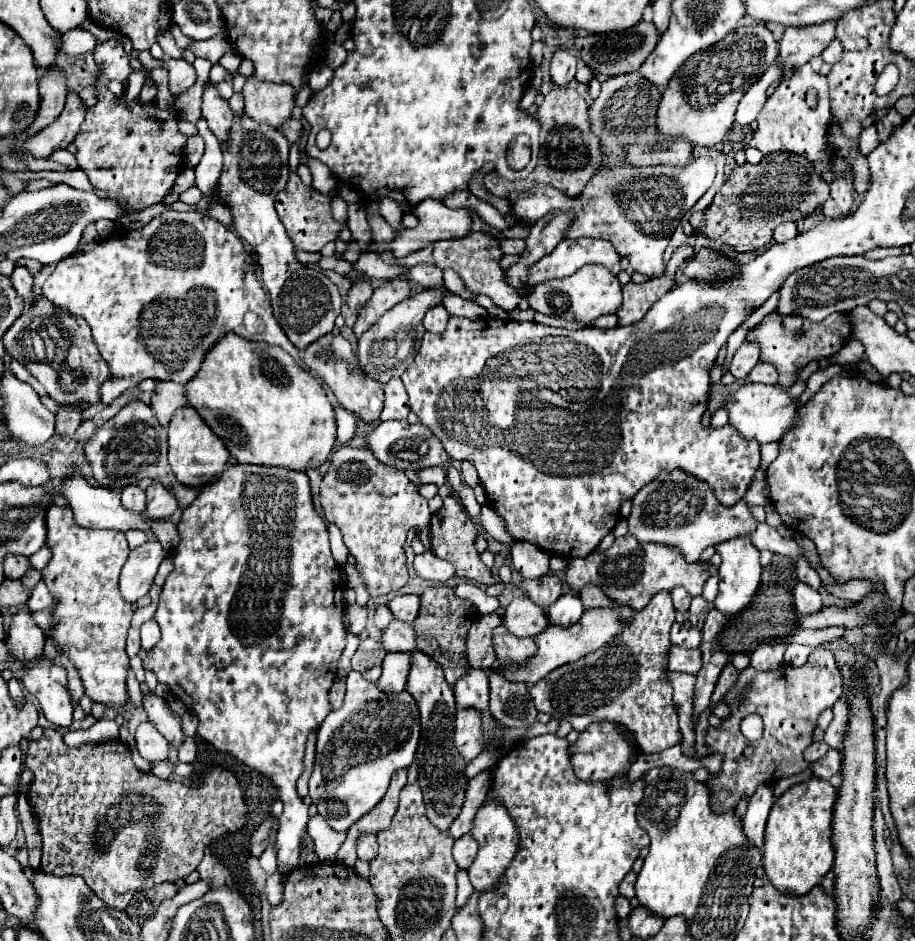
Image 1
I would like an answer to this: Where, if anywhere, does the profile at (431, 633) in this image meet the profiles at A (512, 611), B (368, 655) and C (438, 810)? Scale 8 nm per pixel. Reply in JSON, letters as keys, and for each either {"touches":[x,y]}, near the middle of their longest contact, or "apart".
{"A":"apart","B":"apart","C":{"touches":[437,665]}}

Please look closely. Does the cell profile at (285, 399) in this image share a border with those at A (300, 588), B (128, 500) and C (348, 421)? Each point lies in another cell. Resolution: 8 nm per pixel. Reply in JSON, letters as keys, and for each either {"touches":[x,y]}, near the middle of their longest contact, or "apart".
{"A":{"touches":[270,466]},"B":"apart","C":{"touches":[336,424]}}

